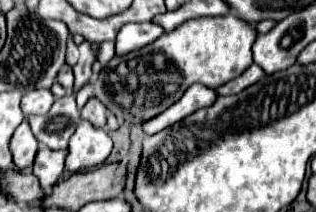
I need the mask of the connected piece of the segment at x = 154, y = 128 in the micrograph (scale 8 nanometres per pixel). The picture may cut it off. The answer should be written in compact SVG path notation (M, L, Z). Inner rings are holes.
M192 84L176 104L172 104L166 112L158 114L156 118L148 120L144 124L144 132L148 136L158 134L166 126L172 126L172 124L180 122L188 114L194 114L196 110L202 110L202 108L212 106L212 102L216 102L216 98L218 98L218 94L216 94L214 88L208 88L204 84Z

